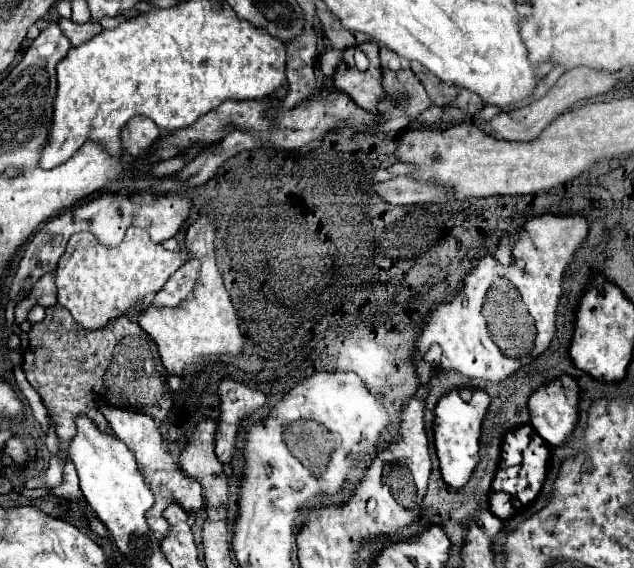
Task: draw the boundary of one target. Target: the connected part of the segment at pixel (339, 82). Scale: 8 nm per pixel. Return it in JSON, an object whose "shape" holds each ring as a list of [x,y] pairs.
{"shape":[[[366,41],[358,45],[368,57],[368,69],[358,71],[354,63],[354,49],[346,49],[334,73],[334,87],[350,95],[356,105],[366,111],[376,111],[376,103],[384,95],[382,89],[382,71],[378,59],[378,45],[374,41]]]}

